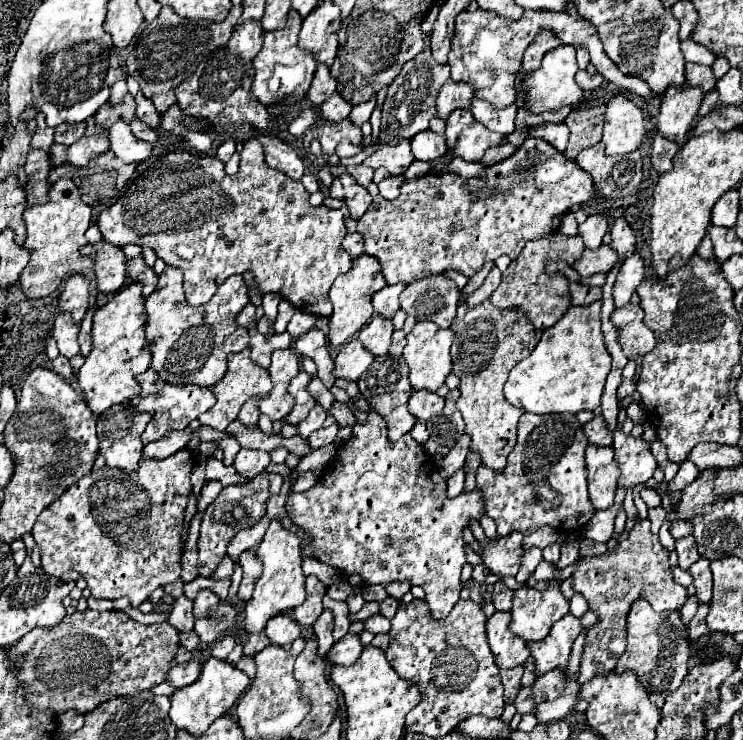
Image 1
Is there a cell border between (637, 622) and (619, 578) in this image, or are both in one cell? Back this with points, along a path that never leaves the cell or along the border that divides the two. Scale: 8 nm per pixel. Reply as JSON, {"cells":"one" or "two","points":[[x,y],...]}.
{"cells":"two","points":[[614,671],[619,658],[626,652],[627,618],[631,611],[631,606],[639,598],[648,600],[656,611],[680,611]]}

